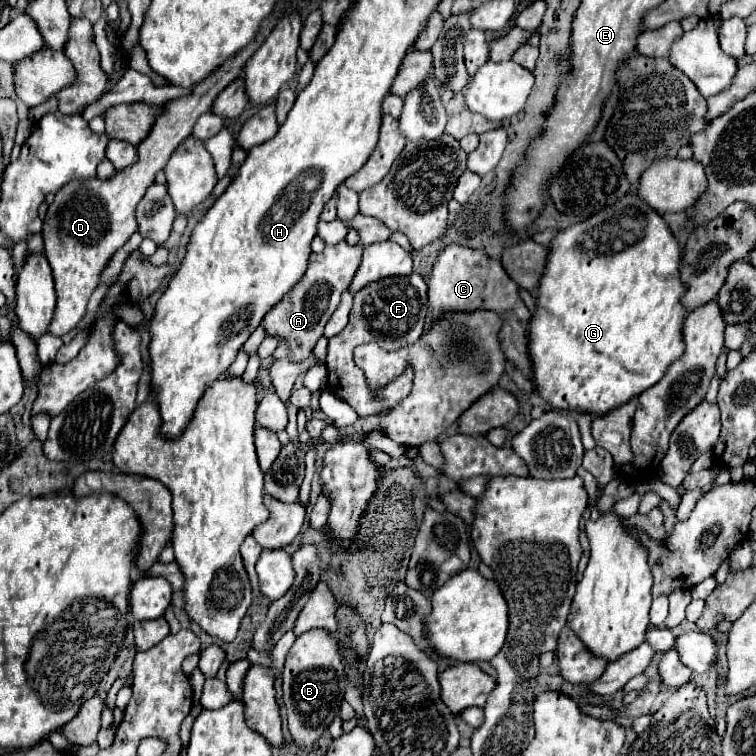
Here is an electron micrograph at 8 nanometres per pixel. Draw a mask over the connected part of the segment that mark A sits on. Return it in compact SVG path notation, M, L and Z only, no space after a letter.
M342 239L336 245L326 245L322 253L312 253L308 261L308 269L302 275L302 279L278 301L266 315L264 315L264 327L266 333L278 335L278 339L286 339L290 343L290 361L302 361L310 355L316 341L322 337L322 331L340 305L342 293L350 287L354 273L358 271L358 265L362 261L362 243L348 245L346 239Z

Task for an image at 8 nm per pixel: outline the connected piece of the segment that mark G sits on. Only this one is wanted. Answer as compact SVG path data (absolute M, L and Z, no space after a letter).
M638 193L624 195L616 205L610 209L604 209L564 231L560 231L550 245L554 249L554 255L550 257L550 267L546 269L546 275L542 275L542 283L538 289L538 311L530 321L530 355L534 359L534 383L538 383L540 397L550 405L558 409L576 409L576 411L590 411L604 415L606 411L630 401L634 395L646 391L670 367L672 361L676 361L684 353L684 337L682 337L682 325L686 317L686 309L682 307L680 297L686 293L686 287L680 281L680 263L682 263L682 247L676 239L676 235L670 231L670 225L662 219L658 211L648 207L642 199L638 199Z

